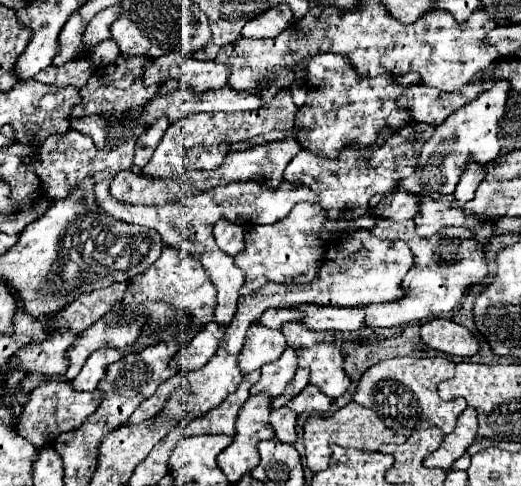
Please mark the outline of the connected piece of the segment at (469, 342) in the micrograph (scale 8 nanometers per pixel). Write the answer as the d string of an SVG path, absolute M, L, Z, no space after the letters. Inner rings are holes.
M443 318L421 326L421 340L433 350L453 356L473 356L479 350L479 342L465 326Z

